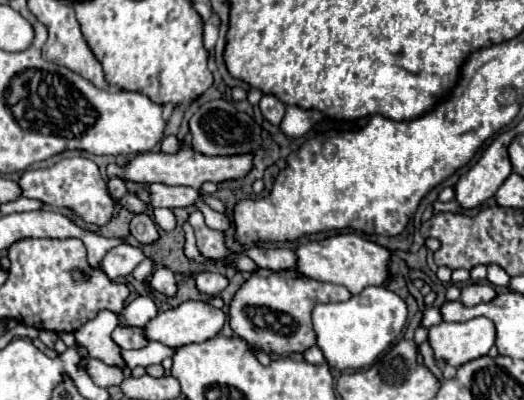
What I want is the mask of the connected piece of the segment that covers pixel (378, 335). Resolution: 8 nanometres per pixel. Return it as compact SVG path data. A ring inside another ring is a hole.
M369 286L361 294L351 296L347 302L317 304L313 310L313 328L317 334L317 346L323 350L327 364L337 370L357 370L371 366L377 356L401 334L407 320L407 304L385 286Z

